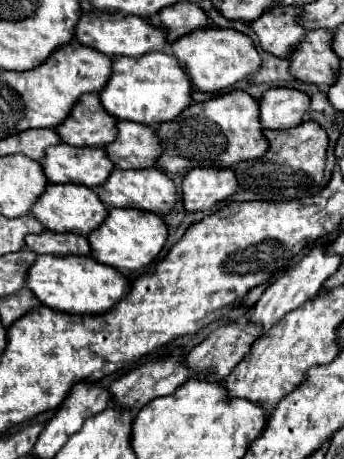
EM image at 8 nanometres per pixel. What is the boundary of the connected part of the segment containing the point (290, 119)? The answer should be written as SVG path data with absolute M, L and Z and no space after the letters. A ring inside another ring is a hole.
M273 87L259 99L261 125L265 129L291 129L303 123L309 107L309 95L297 89Z

